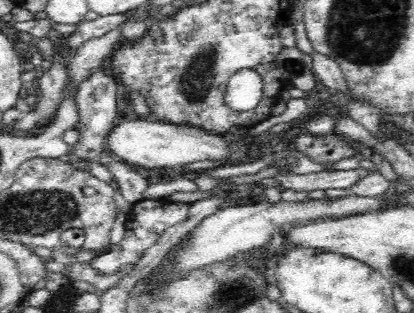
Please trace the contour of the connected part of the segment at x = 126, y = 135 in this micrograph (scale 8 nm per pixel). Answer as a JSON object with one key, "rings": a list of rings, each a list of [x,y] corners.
{"rings":[[[139,117],[134,121],[117,121],[107,135],[104,146],[115,159],[142,169],[187,166],[201,159],[225,157],[227,143],[223,137],[204,132],[199,128],[171,126],[153,122],[150,118]]]}

